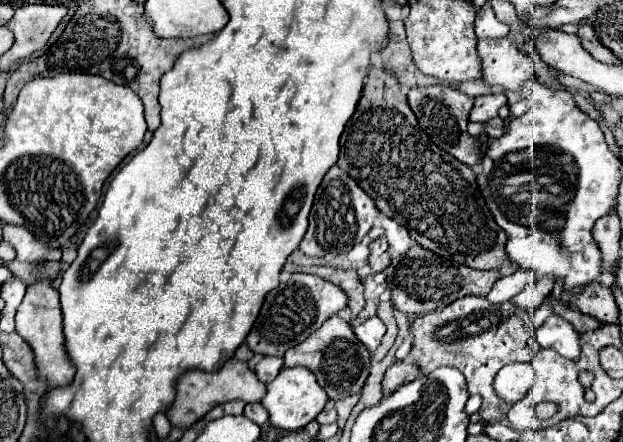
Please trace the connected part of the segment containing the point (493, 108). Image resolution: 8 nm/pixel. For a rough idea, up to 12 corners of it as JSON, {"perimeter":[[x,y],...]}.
{"perimeter":[[504,94],[478,96],[472,122],[488,122],[506,106]]}

